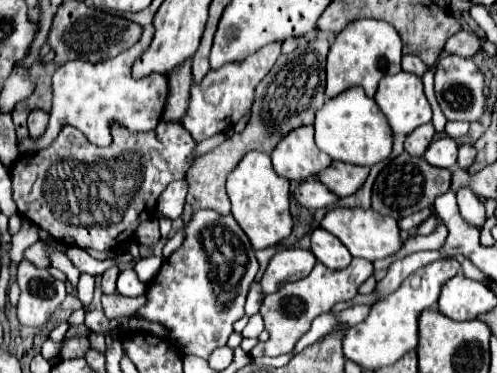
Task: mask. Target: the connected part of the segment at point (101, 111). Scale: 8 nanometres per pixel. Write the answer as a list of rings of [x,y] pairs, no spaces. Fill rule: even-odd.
[[[153,25],[143,27],[141,39],[129,49],[123,51],[121,55],[101,61],[101,63],[83,63],[83,61],[69,61],[61,65],[55,75],[53,75],[53,109],[51,109],[51,119],[45,135],[37,141],[25,139],[19,143],[19,151],[25,155],[33,155],[39,149],[47,147],[61,127],[65,123],[77,127],[83,131],[91,143],[105,147],[112,142],[111,123],[119,123],[121,127],[141,133],[141,131],[151,131],[157,127],[161,121],[163,109],[165,109],[165,99],[167,99],[167,79],[163,75],[149,75],[145,79],[133,79],[131,77],[131,65],[133,61],[147,51],[147,47],[153,41]]]

